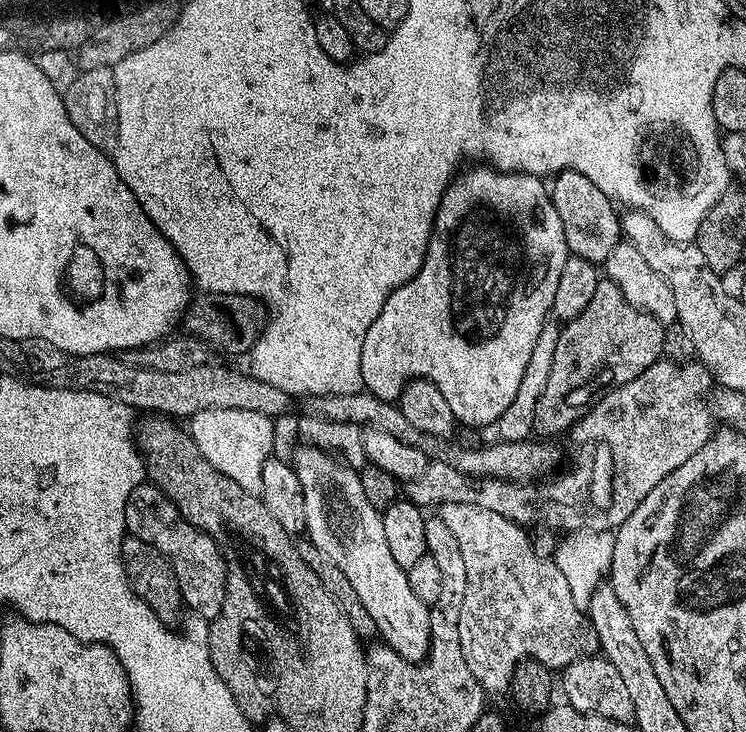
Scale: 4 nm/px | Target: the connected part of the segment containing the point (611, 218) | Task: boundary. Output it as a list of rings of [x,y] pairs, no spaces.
[[[557,172],[550,184],[550,195],[554,202],[554,210],[558,210],[558,219],[562,222],[562,234],[566,234],[566,246],[571,255],[586,258],[586,262],[600,266],[606,258],[610,258],[610,250],[622,243],[622,229],[620,227],[621,213],[617,205],[586,174],[577,172]]]

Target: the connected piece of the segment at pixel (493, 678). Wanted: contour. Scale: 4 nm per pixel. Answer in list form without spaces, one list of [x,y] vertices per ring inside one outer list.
[[[465,504],[439,505],[438,515],[453,532],[458,550],[462,550],[462,563],[466,565],[466,598],[462,602],[462,618],[458,618],[458,634],[462,654],[466,654],[466,666],[470,666],[470,674],[478,678],[485,693],[507,693],[520,661],[536,660],[551,670],[563,670],[578,658],[597,651],[594,626],[589,622],[585,609],[574,602],[566,574],[558,570],[555,559],[548,557],[547,560],[532,549],[532,540],[521,525],[502,518],[502,514]]]

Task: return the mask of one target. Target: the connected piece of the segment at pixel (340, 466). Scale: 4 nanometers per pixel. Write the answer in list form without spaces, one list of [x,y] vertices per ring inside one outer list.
[[[300,442],[293,450],[291,465],[296,469],[298,482],[302,482],[302,498],[306,502],[304,511],[304,532],[307,539],[311,540],[342,574],[354,586],[358,594],[358,602],[366,606],[366,614],[374,618],[379,639],[387,647],[393,648],[402,658],[413,662],[420,662],[428,655],[430,646],[430,608],[423,604],[410,590],[408,573],[390,554],[390,546],[386,542],[386,530],[382,530],[381,509],[370,506],[366,494],[362,491],[359,471],[345,464],[343,460],[335,457],[330,452],[324,452],[313,444]]]

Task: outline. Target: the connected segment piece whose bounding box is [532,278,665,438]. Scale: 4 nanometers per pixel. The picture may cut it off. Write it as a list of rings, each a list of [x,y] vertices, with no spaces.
[[[600,279],[598,290],[594,290],[594,298],[590,298],[586,310],[582,310],[578,318],[567,321],[560,329],[554,362],[550,365],[550,378],[546,380],[546,390],[542,390],[538,398],[538,407],[534,409],[533,433],[540,438],[556,438],[552,436],[558,435],[559,432],[567,433],[605,392],[618,384],[638,378],[642,370],[654,366],[657,360],[664,356],[664,330],[665,325],[659,324],[650,314],[630,306],[622,290],[618,290],[618,286],[612,280]]]

